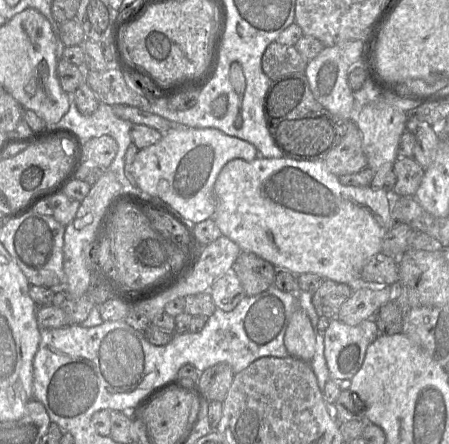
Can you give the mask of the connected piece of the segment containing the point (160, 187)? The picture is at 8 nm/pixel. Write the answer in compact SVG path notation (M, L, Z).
M173 125L156 144L138 151L131 174L141 191L166 205L193 230L192 225L213 217L216 209L214 184L222 168L234 159L250 162L257 157L259 152L252 144L216 128Z

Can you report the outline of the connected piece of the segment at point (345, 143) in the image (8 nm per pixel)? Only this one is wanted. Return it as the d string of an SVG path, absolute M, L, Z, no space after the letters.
M354 122L347 123L347 132L324 158L327 169L337 177L357 173L367 167L361 133Z

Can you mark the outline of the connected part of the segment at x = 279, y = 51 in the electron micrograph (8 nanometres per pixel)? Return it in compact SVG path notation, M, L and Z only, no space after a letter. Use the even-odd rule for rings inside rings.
M274 41L267 46L262 56L262 69L273 82L286 74L305 73L309 61L303 58L294 46Z

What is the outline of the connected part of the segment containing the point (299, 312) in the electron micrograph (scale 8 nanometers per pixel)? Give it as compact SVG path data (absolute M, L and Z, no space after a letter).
M298 308L293 313L284 336L289 356L309 363L315 353L315 342L310 319L301 308Z

